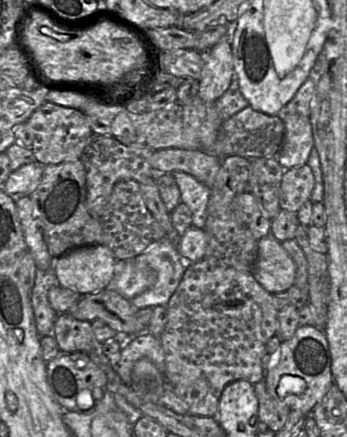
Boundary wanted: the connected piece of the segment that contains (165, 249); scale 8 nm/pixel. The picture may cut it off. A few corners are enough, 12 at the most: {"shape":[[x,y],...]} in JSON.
{"shape":[[177,242],[150,244],[127,261],[145,264],[155,284],[131,299],[138,310],[167,304],[187,262]]}

